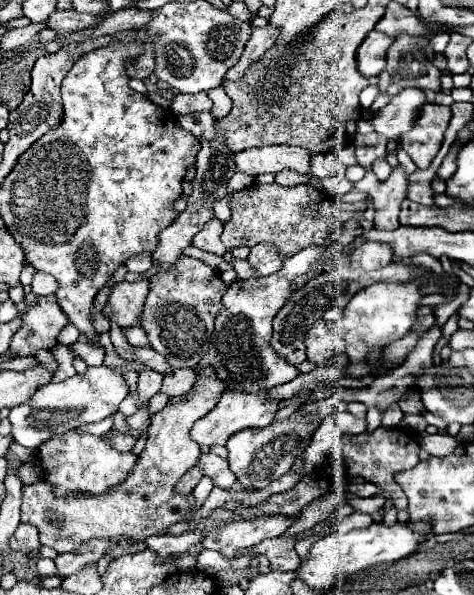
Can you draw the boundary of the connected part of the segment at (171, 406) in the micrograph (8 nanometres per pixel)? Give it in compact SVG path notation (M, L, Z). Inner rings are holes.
M211 365L201 367L197 371L197 379L193 383L193 387L183 395L183 397L171 397L167 401L167 405L153 415L151 419L151 427L149 427L149 437L147 437L147 445L143 449L143 453L139 455L133 471L127 475L127 479L117 485L115 489L109 489L103 495L89 495L89 493L69 493L69 497L57 497L55 489L49 481L37 481L33 485L25 485L23 487L23 505L21 505L21 523L31 523L39 529L39 541L41 545L47 545L51 549L55 549L57 553L67 553L67 551L75 551L77 547L81 547L85 541L93 539L93 537L119 537L119 535L129 535L133 537L133 543L137 543L139 539L147 539L149 535L161 535L169 525L187 519L189 517L189 509L191 509L191 499L173 493L175 483L191 469L195 467L201 449L199 445L191 439L189 431L193 427L193 423L201 417L205 417L221 399L225 391L225 383L219 381L219 377L215 375L215 369Z

